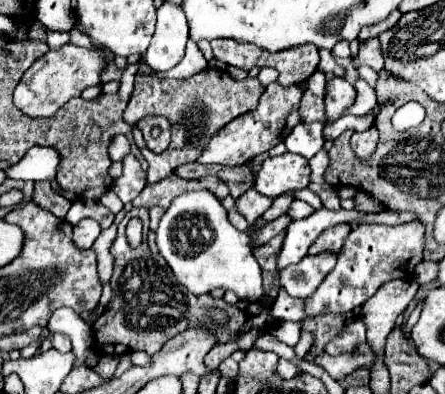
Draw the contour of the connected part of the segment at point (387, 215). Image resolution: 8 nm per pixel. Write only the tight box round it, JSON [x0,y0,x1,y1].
[278,210,414,272]

